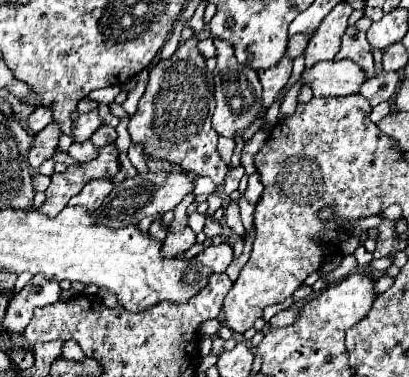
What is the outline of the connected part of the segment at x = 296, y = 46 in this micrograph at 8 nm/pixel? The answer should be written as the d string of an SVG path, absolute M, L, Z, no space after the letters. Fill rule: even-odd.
M299 34L299 36L293 36L293 38L289 40L287 56L289 56L291 60L295 60L297 56L301 56L301 54L305 52L305 48L307 48L307 42L311 40L311 36L313 36L313 34Z

